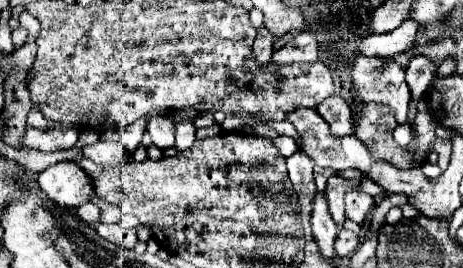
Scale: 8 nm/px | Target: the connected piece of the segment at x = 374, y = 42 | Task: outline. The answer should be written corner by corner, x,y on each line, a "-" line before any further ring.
405,20
399,28
395,28
393,32
385,32
385,34
373,34
373,36
365,36
359,44
359,50
363,56
373,58
373,56
393,56
397,52
405,52
413,40
415,40
415,24
411,24
411,20

